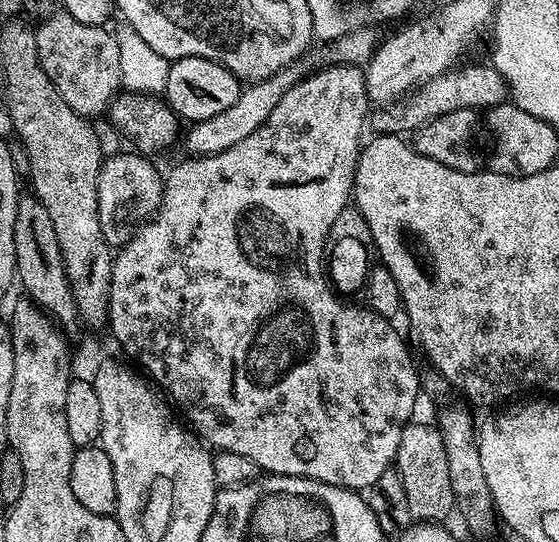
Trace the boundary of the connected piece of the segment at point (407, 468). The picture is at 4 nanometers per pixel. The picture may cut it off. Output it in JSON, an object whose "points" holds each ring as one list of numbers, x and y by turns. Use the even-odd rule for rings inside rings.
{"points":[[418,420,408,424,401,432,401,444,393,466,399,471,401,484,405,484,405,500,409,500,412,519,439,522,450,510,456,509,453,484,449,478,449,456,441,432,434,425,426,426]]}

